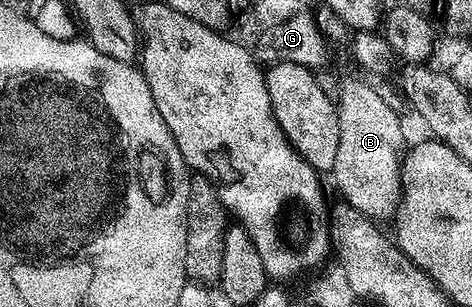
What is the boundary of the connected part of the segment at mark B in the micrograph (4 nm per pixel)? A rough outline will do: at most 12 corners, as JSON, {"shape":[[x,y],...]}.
{"shape":[[368,81],[334,93],[330,174],[362,215],[400,206],[400,117]]}

